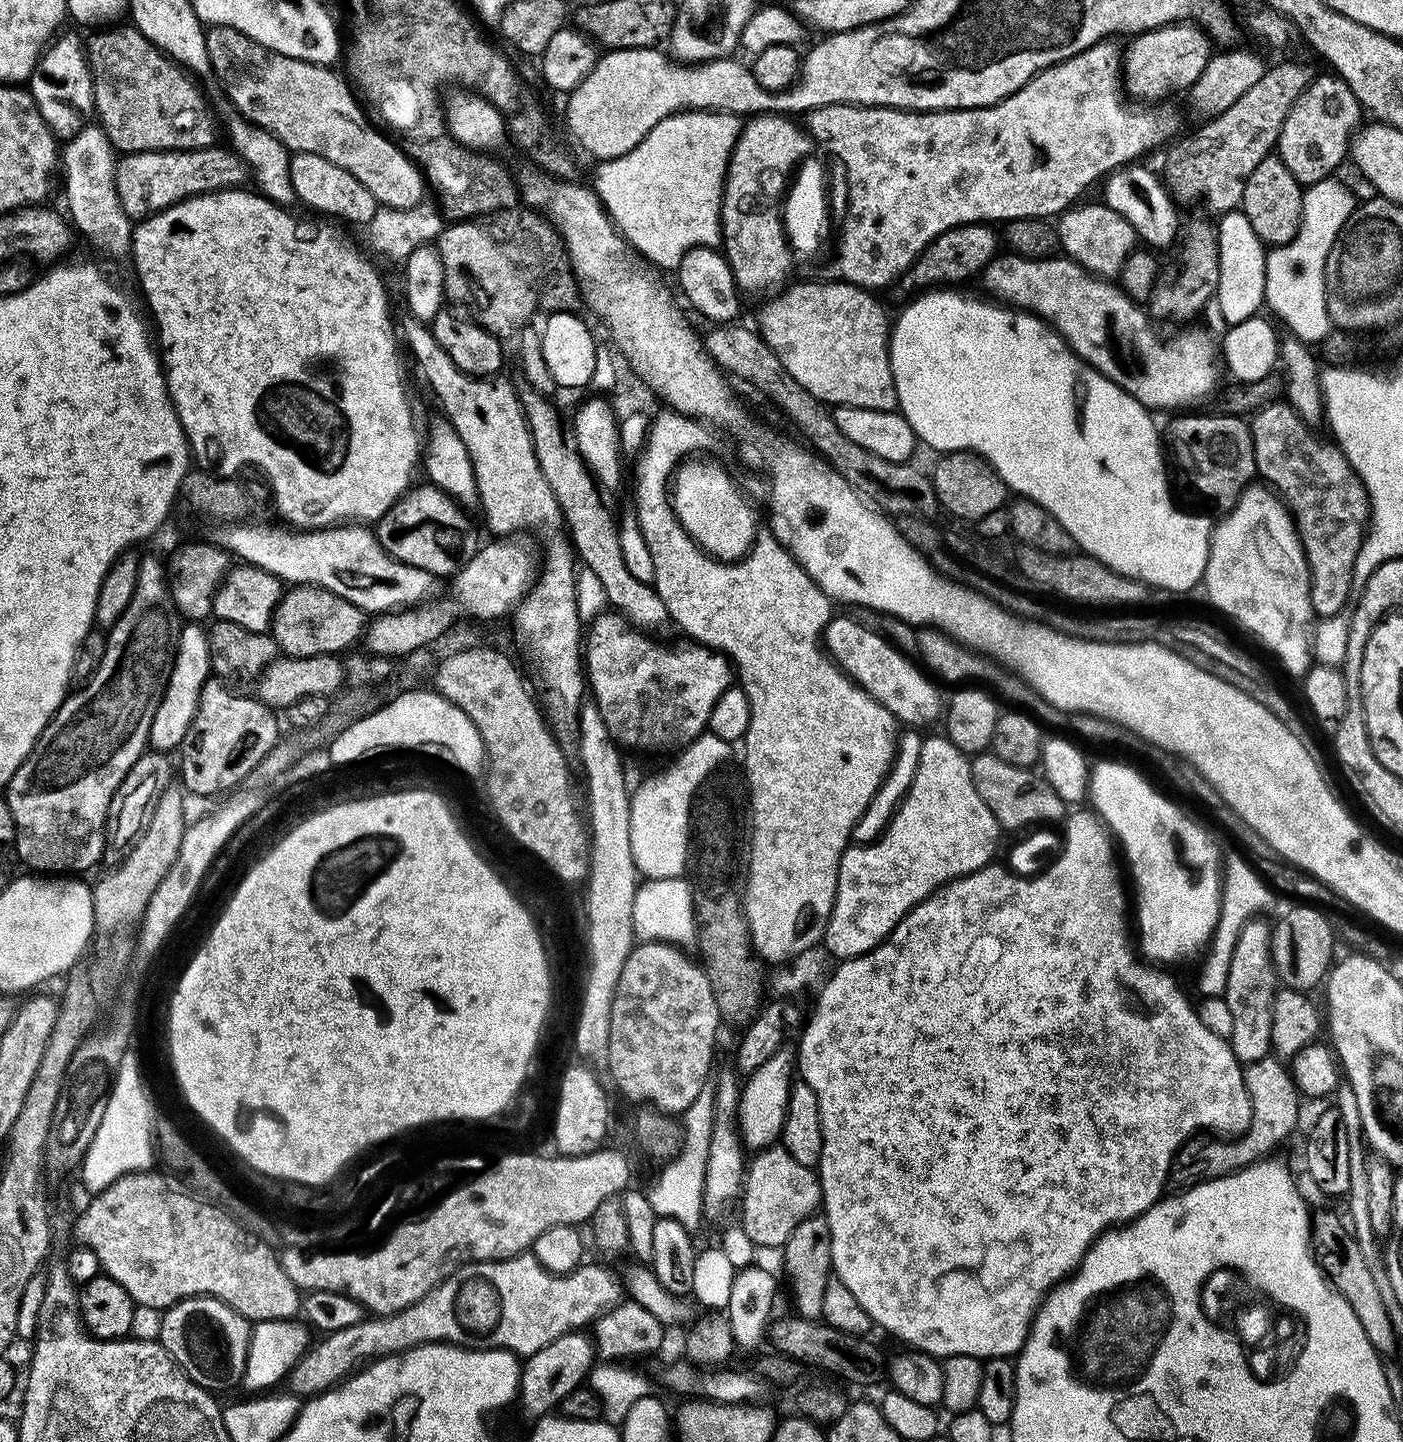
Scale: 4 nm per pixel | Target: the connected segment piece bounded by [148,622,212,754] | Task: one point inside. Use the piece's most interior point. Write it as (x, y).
(191, 667)

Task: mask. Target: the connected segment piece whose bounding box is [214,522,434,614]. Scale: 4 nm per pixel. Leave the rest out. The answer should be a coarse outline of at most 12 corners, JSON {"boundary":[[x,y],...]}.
{"boundary":[[221,527],[215,543],[289,585],[375,613],[419,605],[426,570],[371,527]]}

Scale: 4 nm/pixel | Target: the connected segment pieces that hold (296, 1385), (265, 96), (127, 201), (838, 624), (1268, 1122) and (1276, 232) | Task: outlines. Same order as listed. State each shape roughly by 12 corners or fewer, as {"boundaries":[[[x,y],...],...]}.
{"boundaries":[[[465,1263],[416,1304],[327,1333],[292,1368],[318,1396],[443,1342],[533,1356],[621,1303],[600,1264]],[[221,24],[211,75],[291,153],[353,174],[377,203],[423,201],[420,168],[331,67]],[[231,147],[129,152],[116,161],[122,210],[148,219],[187,196],[239,188]],[[836,614],[822,643],[901,725],[942,716],[937,685],[879,631]],[[1276,1058],[1245,1079],[1247,1132],[1201,1149],[1173,1163],[1190,1184],[1269,1157],[1298,1122],[1300,1094]],[[1279,155],[1246,179],[1242,210],[1265,246],[1292,242],[1304,188]]]}

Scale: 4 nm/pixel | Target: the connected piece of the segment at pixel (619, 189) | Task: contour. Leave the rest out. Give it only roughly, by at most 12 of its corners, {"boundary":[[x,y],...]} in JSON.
{"boundary":[[684,111],[597,163],[657,269],[716,248],[739,115]]}

